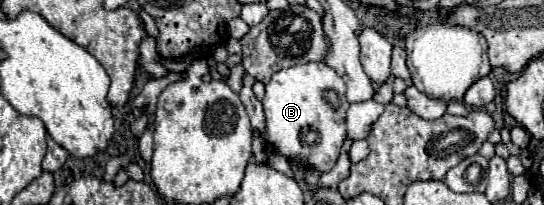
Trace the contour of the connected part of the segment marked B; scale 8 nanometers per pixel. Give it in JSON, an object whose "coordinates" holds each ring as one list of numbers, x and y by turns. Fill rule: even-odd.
{"coordinates":[[308,62,276,72,266,84,266,96,262,100,266,130,264,140,268,146,286,158,296,158,304,166,329,172,340,156,340,148,346,138,346,84,324,62]]}

